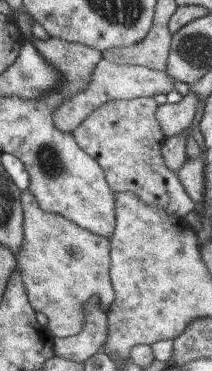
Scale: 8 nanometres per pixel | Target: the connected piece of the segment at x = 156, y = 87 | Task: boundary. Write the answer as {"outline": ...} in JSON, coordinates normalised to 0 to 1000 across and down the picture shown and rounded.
{"outline":[[[481,159],[453,181],[420,235],[354,261],[325,267],[264,302],[255,329],[278,348],[340,358],[458,294],[505,275],[547,267],[623,270],[651,261],[722,261],[778,253],[792,259],[821,245],[825,213],[788,189],[759,191],[660,175],[561,175]]]}

